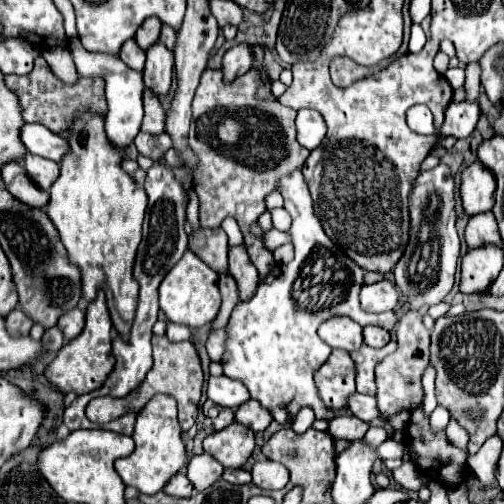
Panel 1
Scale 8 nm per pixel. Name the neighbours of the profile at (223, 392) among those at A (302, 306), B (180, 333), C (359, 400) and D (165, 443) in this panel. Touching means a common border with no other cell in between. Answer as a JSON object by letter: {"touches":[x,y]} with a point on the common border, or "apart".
{"A":{"touches":[239,381]},"B":"apart","C":"apart","D":"apart"}

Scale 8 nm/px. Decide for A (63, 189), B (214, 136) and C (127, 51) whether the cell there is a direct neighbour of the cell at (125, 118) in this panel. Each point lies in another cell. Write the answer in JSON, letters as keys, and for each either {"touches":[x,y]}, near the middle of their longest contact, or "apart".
{"A":{"touches":[107,136]},"B":"apart","C":{"touches":[128,65]}}

